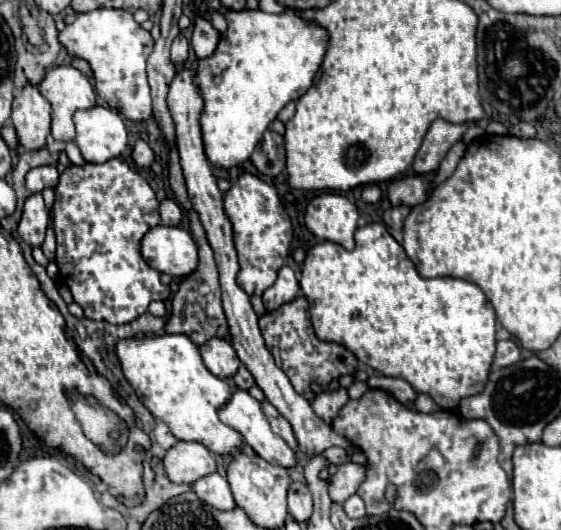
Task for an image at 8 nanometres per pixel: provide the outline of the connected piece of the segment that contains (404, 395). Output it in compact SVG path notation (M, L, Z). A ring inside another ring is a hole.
M369 376L367 380L369 388L381 388L389 394L393 394L401 404L413 402L417 398L417 392L409 386L409 382L405 382L403 378L385 378L385 376Z

